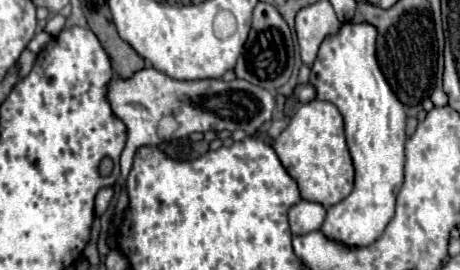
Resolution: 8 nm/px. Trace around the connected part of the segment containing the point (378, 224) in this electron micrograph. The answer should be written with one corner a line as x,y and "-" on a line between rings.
344,23
334,37
328,37
320,45
310,83
316,87
318,99
334,103
342,113
348,149
356,169
352,193
328,209
320,233
350,249
372,245
392,219
396,195
404,179
406,143
404,107
384,81
376,61
376,29
368,23

